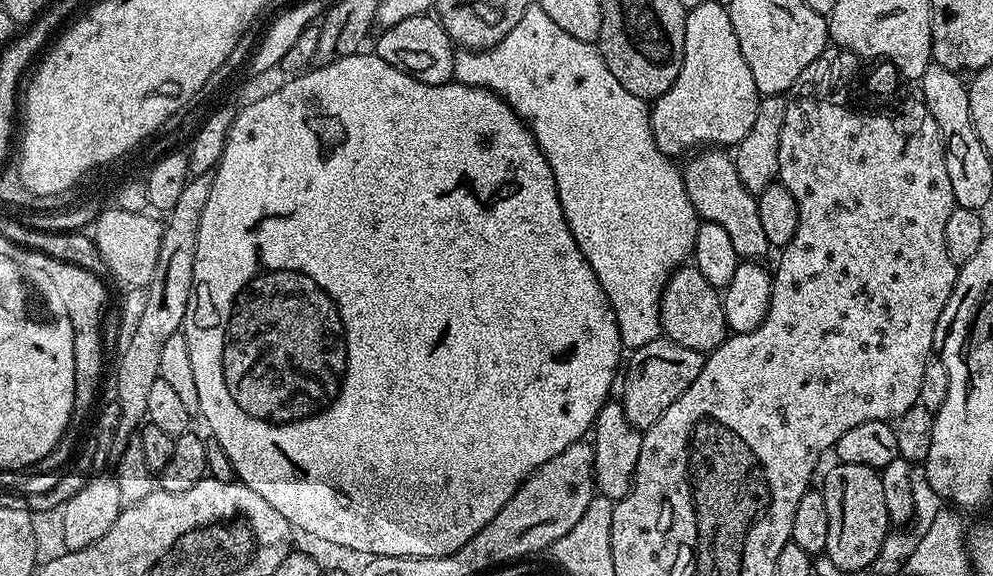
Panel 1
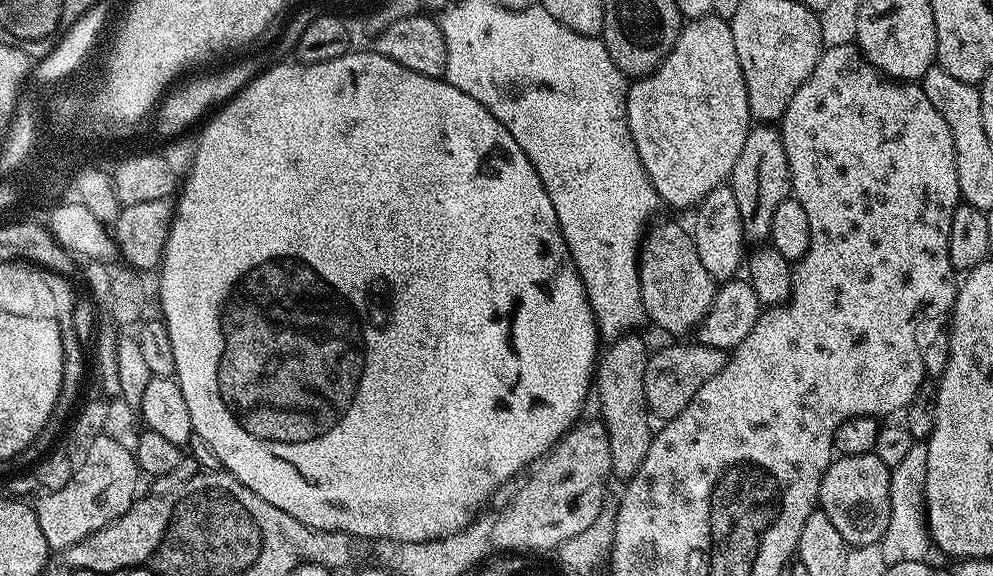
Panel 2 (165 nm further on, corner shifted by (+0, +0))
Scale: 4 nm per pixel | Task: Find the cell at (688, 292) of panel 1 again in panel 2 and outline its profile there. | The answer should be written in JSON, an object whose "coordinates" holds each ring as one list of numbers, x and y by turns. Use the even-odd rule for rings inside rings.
{"coordinates":[[672,220,657,222,645,231,638,257,644,313,660,329,670,334,684,334,704,320,718,286,702,265,691,233]]}

